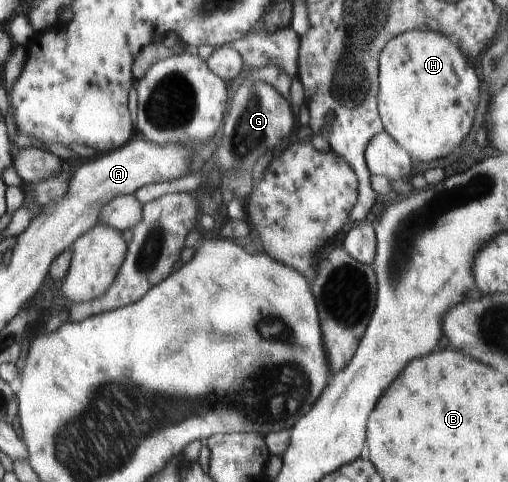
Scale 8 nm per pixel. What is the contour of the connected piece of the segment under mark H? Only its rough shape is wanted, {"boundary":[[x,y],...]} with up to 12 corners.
{"boundary":[[444,33],[381,52],[384,131],[416,161],[468,135],[480,81]]}

